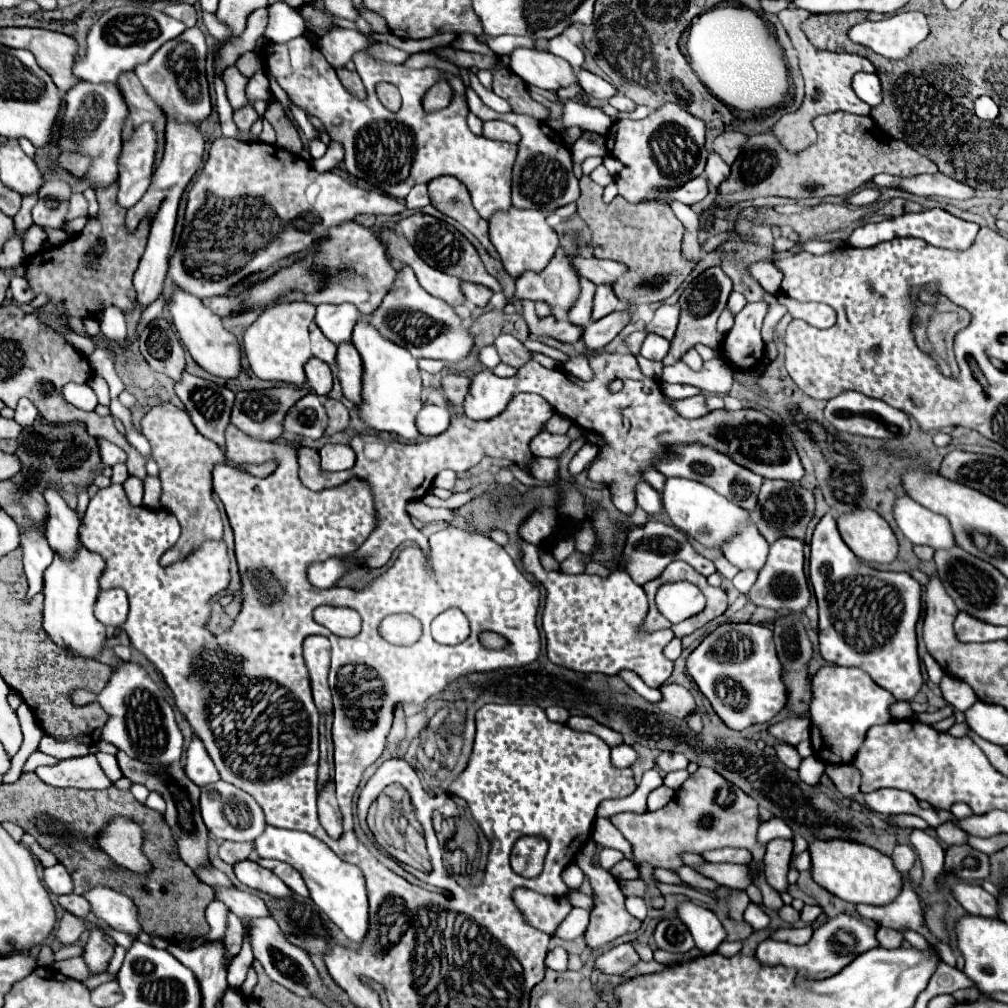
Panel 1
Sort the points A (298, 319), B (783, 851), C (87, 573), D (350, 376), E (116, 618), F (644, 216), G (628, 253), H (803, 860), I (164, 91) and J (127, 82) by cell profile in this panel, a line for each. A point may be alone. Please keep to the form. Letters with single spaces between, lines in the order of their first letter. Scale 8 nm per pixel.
A
B
C
D
E
F G
H
I
J

